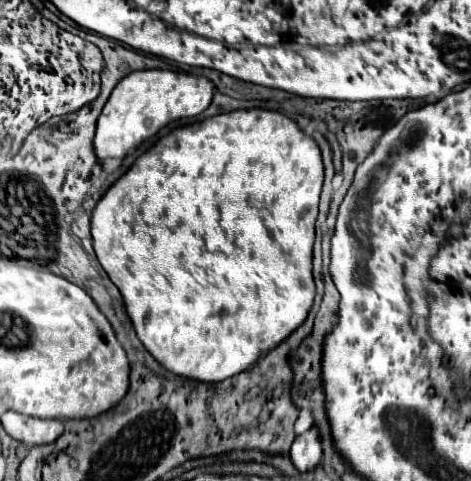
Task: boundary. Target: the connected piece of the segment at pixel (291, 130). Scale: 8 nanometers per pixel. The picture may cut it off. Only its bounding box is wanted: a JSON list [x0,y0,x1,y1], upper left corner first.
[92,108,324,382]

